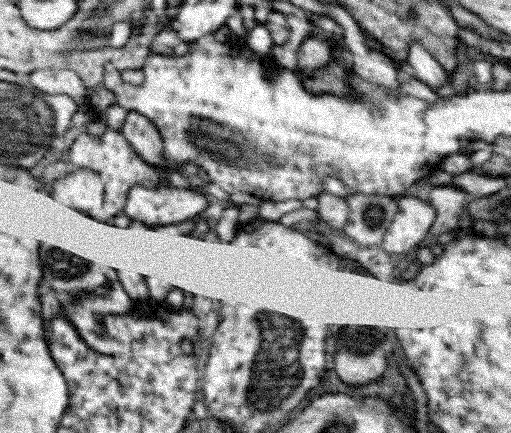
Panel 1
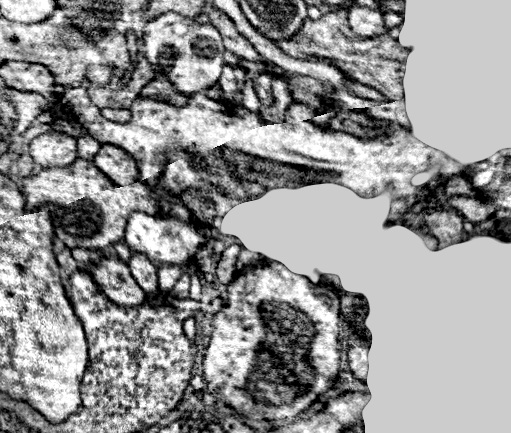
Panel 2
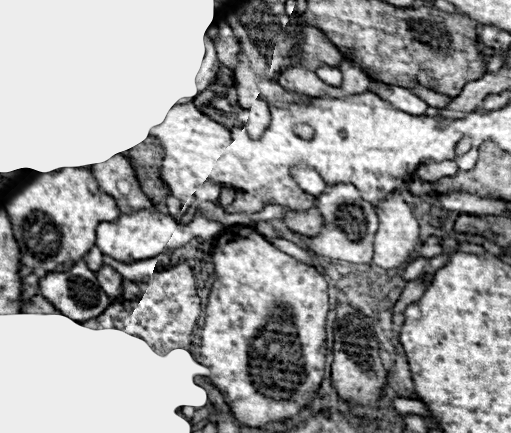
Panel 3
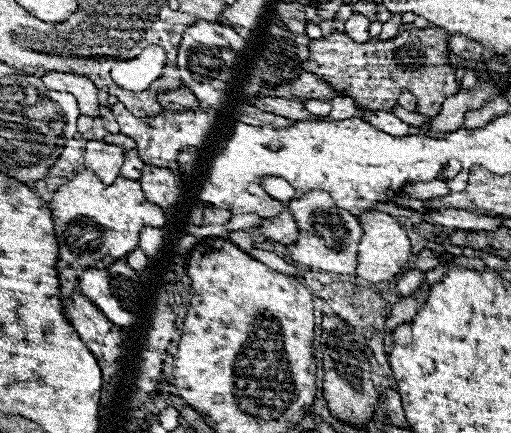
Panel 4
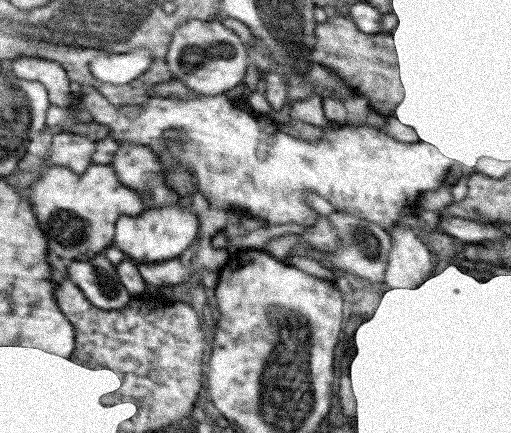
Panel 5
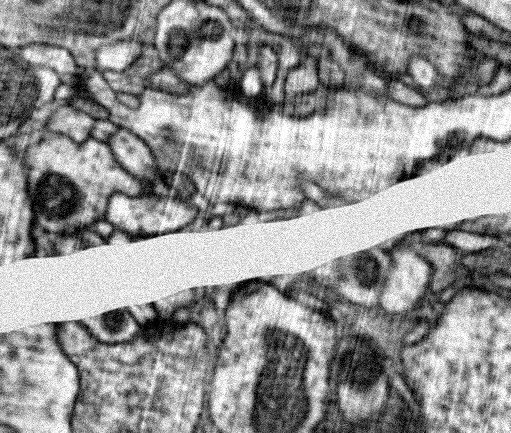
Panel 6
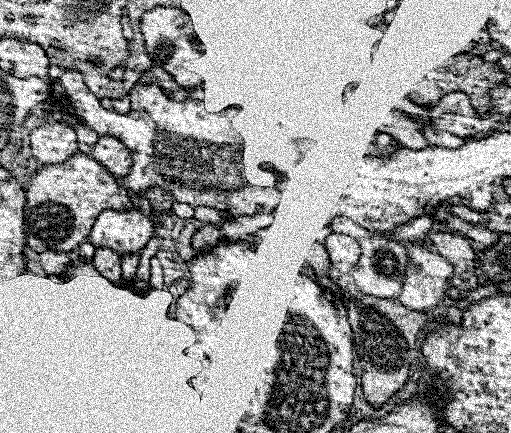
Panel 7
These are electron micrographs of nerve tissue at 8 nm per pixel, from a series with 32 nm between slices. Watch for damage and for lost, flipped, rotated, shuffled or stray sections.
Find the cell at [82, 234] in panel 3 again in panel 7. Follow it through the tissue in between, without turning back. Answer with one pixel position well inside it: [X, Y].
[65, 202]

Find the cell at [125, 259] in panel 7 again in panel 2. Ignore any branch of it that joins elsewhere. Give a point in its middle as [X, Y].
[169, 275]

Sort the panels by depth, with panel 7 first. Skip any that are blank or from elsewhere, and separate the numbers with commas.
7, 2, 1, 6, 5, 4, 3

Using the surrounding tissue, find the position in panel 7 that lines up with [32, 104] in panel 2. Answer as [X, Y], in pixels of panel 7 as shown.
[31, 90]

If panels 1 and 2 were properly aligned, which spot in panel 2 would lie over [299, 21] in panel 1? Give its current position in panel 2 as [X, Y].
[283, 84]

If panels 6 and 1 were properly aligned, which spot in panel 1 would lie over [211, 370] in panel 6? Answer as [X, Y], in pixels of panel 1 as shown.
[206, 356]

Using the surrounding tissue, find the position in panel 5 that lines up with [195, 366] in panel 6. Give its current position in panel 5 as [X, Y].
[189, 345]

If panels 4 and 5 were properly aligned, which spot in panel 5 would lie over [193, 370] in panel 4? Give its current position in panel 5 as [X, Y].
[224, 379]

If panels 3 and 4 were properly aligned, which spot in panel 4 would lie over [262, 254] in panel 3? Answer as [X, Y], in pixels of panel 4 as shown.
[239, 266]

